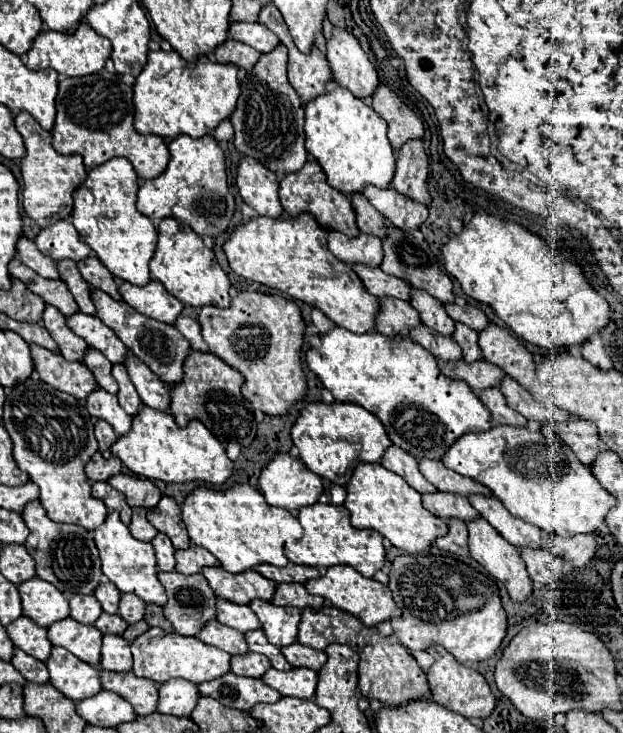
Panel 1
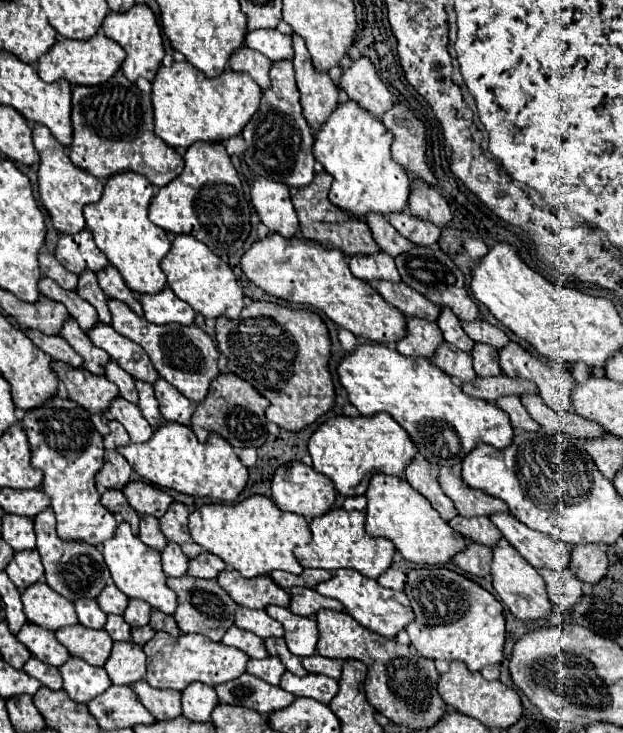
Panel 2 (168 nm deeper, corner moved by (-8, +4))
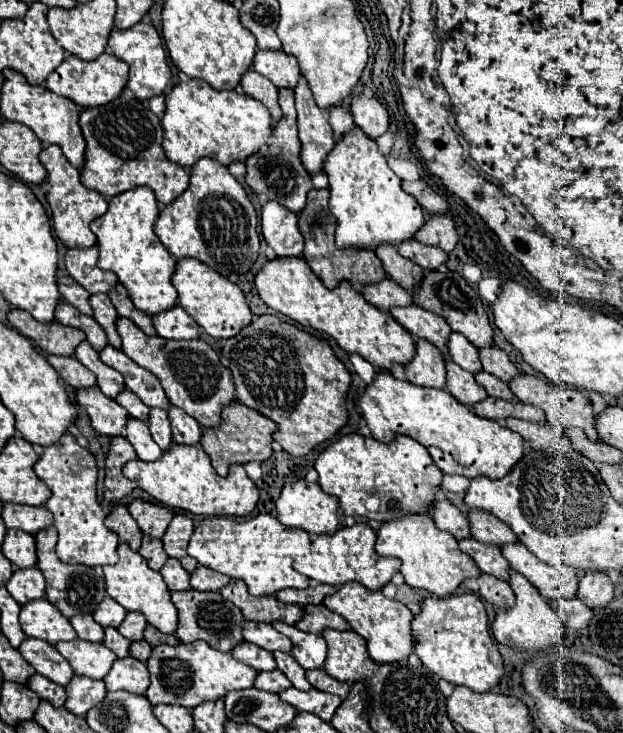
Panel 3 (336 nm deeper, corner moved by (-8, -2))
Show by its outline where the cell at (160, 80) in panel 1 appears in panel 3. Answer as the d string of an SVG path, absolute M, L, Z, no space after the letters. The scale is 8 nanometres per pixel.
M190 79L174 85L166 93L166 113L162 119L164 127L164 151L166 157L182 167L192 167L198 159L210 157L228 167L236 161L246 161L270 143L272 119L268 109L236 91L218 91L206 81Z

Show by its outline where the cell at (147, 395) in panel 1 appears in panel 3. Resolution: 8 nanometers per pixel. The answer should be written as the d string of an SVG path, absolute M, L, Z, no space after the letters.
M170 407L168 411L170 423L172 423L172 433L174 433L174 443L178 445L198 445L200 437L202 437L202 427L198 425L198 421L190 415L186 415L184 411L180 411L178 407Z

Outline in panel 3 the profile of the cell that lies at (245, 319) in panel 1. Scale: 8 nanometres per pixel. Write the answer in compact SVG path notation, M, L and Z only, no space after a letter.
M262 315L244 327L236 337L224 341L222 357L236 385L236 399L278 425L274 441L280 443L290 455L308 455L316 445L332 439L348 423L346 397L350 391L350 373L336 359L328 343L312 337L296 325L284 323L274 315Z

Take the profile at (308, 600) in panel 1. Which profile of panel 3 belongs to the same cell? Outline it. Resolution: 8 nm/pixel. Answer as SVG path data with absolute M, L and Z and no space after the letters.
M310 605L310 607L304 607L304 617L302 617L300 623L296 623L296 627L302 629L304 633L322 635L324 629L346 631L348 629L348 623L346 623L344 617L332 613L324 605Z

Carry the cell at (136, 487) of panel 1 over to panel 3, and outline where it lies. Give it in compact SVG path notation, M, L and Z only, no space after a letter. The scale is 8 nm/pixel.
M142 499L132 501L128 511L136 519L136 523L140 525L142 533L156 537L156 539L160 539L166 533L166 527L174 517L174 513L168 507L148 503L148 501L142 501Z

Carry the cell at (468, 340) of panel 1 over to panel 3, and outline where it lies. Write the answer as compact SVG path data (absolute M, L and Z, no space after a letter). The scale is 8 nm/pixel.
M480 371L476 373L476 381L488 391L490 397L496 397L496 399L506 399L506 401L512 401L514 399L514 393L510 391L510 387L506 383L502 383L500 379L492 377L490 373L486 371Z

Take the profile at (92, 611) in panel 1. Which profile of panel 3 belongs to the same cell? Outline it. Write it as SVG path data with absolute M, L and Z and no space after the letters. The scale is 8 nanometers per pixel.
M76 615L70 619L74 631L78 633L78 639L102 643L104 641L104 629L94 621L92 615Z

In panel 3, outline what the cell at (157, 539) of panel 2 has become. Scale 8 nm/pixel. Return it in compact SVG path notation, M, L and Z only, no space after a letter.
M148 535L142 539L140 555L146 559L148 567L154 569L154 571L160 571L162 565L166 563L166 559L168 559L168 555L166 555L166 551L162 547L162 541L154 539L154 537L148 537Z

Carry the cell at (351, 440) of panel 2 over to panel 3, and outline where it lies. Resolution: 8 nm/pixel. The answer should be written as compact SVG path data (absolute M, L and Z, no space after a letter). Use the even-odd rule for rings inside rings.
M358 433L344 435L326 447L316 461L316 471L320 475L320 487L324 493L338 497L344 515L376 519L380 523L416 513L432 515L444 475L430 459L430 453L410 437L398 435L390 445L386 445ZM390 501L394 501L392 511Z

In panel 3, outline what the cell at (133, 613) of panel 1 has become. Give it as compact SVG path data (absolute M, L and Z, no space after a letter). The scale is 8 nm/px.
M128 613L126 619L122 621L122 625L118 627L118 631L130 641L138 641L138 639L142 639L144 627L146 627L146 619L140 613Z

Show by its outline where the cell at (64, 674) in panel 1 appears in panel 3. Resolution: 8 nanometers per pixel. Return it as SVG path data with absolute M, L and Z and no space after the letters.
M72 677L66 685L66 709L74 715L84 717L94 705L98 705L106 697L104 681L86 679L86 677Z

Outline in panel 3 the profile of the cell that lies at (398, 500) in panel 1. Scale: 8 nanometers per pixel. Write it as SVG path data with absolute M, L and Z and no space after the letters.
M408 515L384 523L378 531L376 551L382 557L398 557L402 561L400 573L404 575L404 581L412 589L422 589L436 597L452 595L464 579L480 575L476 563L458 549L458 541L450 533L440 531L428 515Z

